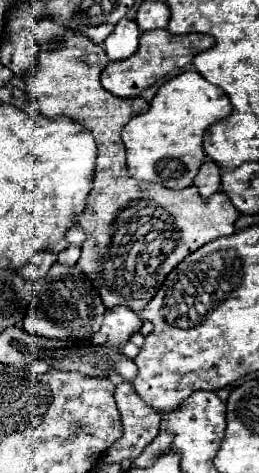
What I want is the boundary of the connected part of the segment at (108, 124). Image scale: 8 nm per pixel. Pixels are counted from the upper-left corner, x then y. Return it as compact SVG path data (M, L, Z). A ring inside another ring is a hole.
M56 22L56 30L52 30L52 36L48 42L44 42L38 50L36 60L36 74L24 78L25 92L40 107L40 112L47 118L56 118L60 114L70 116L84 124L94 134L98 156L96 156L96 170L92 180L92 190L88 196L88 216L90 220L80 220L78 224L86 232L86 242L82 244L82 254L78 260L80 270L88 276L88 280L98 288L102 302L112 306L128 306L136 312L140 312L156 294L156 290L162 286L168 272L182 262L190 252L204 246L210 240L216 240L220 236L230 236L236 230L236 220L240 218L240 212L228 202L228 196L224 196L222 190L214 192L210 198L202 198L196 190L196 186L184 188L180 192L164 188L160 184L148 184L132 178L126 168L126 156L124 156L124 144L120 138L122 126L134 118L136 114L142 114L148 110L148 102L142 96L136 98L116 98L108 94L100 84L100 72L108 64L108 58L104 54L104 48L96 42L92 42L88 36L68 28L66 24Z

